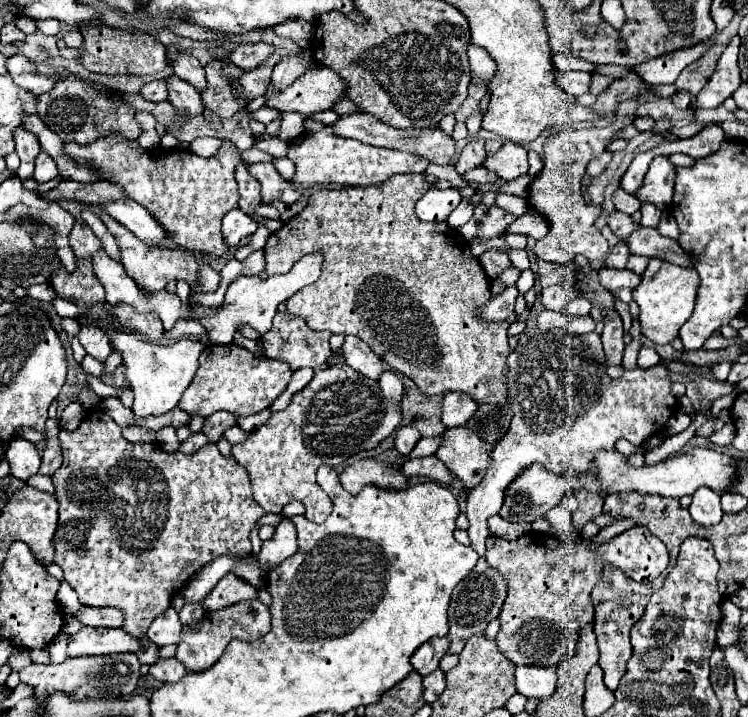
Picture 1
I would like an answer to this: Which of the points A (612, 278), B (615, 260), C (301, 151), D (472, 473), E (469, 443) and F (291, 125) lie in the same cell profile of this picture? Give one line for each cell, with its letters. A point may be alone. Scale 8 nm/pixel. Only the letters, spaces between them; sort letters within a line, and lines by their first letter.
A
B
C
D E
F

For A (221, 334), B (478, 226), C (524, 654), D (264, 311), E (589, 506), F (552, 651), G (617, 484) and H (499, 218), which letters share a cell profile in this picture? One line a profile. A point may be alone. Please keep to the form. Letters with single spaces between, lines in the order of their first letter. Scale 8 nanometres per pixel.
A D
B H
C F
E
G

